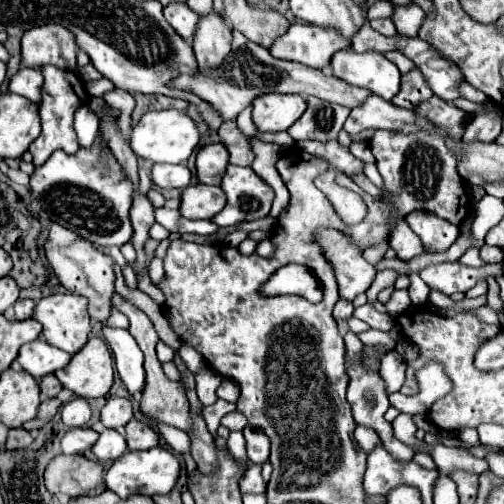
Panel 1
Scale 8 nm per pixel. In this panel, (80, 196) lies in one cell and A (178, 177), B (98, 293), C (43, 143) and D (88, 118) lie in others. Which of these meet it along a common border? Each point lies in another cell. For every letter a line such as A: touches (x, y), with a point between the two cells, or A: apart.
A: apart
B: touches (91, 242)
C: touches (56, 150)
D: touches (92, 144)

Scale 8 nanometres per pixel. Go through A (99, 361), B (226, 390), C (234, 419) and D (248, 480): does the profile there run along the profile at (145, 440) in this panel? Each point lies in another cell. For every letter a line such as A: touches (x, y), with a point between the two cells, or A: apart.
A: apart
B: apart
C: apart
D: apart

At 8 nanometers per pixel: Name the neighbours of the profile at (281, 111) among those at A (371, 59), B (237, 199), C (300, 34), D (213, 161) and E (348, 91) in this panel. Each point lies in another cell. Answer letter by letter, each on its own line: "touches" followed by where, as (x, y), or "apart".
A: apart
B: apart
C: apart
D: apart
E: touches (276, 92)

